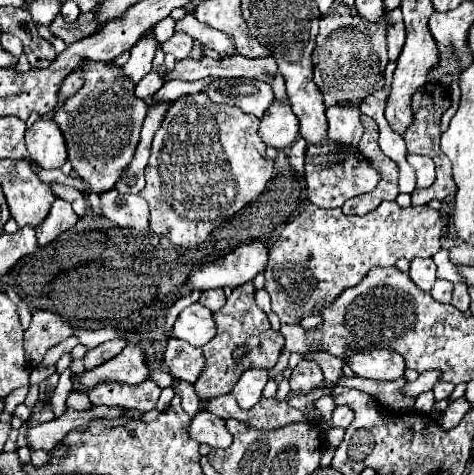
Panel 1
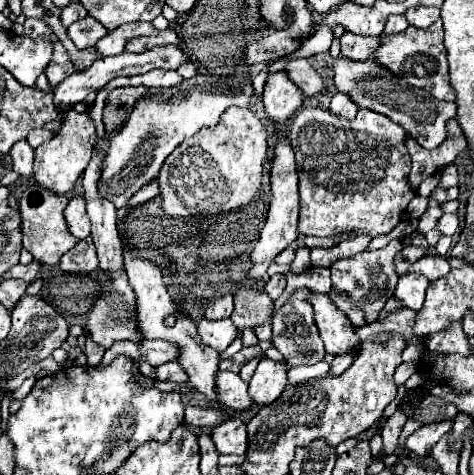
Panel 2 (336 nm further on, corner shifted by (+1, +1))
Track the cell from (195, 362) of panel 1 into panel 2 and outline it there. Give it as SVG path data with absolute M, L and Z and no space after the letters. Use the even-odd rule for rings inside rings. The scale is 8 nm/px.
M218 371L216 391L220 395L220 403L230 411L246 411L252 407L252 399L248 397L248 383L240 379L240 375L230 371Z

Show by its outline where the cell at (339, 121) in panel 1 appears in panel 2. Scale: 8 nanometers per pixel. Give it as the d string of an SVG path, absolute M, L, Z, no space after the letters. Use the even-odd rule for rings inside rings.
M336 93L330 101L330 109L346 119L354 119L356 113L358 113L358 105L350 99L350 97L344 97L344 93Z

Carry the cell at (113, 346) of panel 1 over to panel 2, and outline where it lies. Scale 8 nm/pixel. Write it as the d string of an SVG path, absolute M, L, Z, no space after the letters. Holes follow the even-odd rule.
M142 341L140 345L140 353L146 357L146 361L154 367L164 365L168 361L176 361L180 355L180 349L176 349L176 345L168 343L168 341Z

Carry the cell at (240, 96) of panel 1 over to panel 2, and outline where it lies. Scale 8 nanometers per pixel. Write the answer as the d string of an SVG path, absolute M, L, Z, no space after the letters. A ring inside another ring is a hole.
M196 75L172 89L148 89L148 95L136 103L124 129L110 139L104 165L100 165L100 197L112 201L116 209L124 207L136 189L158 177L162 163L174 147L182 143L182 139L192 137L202 127L216 125L220 115L232 105L248 107L250 95L252 85L248 79L234 75Z

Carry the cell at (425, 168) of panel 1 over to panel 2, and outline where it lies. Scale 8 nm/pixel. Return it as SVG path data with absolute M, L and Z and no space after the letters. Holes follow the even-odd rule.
M302 107L296 111L290 127L290 141L296 153L296 165L300 175L300 223L298 233L314 237L334 237L348 235L344 239L354 239L356 235L388 235L406 213L408 203L416 195L412 191L408 173L410 173L410 155L404 145L404 129L380 113L368 109L358 111L354 121L336 117L330 109L320 107Z

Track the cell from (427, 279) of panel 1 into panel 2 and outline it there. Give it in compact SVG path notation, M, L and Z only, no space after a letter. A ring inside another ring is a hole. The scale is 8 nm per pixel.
M406 273L400 277L398 287L396 287L396 299L414 311L418 311L424 303L424 293L428 287L428 279L418 275L418 273Z

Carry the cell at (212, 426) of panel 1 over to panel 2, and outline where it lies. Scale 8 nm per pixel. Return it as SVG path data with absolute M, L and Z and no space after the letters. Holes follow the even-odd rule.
M228 419L226 423L220 423L212 433L212 441L216 443L218 453L244 455L248 449L246 423L240 419Z

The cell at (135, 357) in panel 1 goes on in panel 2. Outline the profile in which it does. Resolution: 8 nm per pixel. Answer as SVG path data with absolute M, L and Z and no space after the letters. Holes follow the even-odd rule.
M176 361L156 367L156 375L160 381L174 381L174 383L186 383L188 381L188 375L184 373L184 369Z

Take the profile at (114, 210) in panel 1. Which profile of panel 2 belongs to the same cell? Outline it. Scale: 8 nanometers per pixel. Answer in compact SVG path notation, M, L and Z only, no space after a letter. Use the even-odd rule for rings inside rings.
M18 141L10 149L10 155L12 155L12 163L14 163L16 173L20 173L22 177L30 177L32 175L32 159L34 159L32 147L26 141Z

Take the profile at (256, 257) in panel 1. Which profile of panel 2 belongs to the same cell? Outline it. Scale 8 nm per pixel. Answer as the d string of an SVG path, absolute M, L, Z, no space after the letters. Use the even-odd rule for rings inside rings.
M280 139L274 145L274 157L272 157L272 165L270 165L270 207L268 207L268 215L266 215L266 225L260 233L258 241L264 243L256 243L250 259L252 263L264 263L264 261L274 261L274 257L298 237L298 211L300 211L300 195L298 195L298 171L296 171L296 163L294 163L294 151L290 147L290 143L286 139Z

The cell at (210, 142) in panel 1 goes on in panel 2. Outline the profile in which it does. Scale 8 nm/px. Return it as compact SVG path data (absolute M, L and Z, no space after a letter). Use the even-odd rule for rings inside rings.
M226 109L218 125L184 139L164 161L158 175L164 213L170 217L216 215L250 203L262 183L266 149L266 129L260 119L250 109Z

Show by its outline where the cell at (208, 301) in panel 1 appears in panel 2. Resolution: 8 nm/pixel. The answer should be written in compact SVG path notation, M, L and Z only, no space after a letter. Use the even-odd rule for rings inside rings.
M224 295L218 301L214 301L208 309L206 309L206 319L226 319L230 317L234 311L234 301L232 295Z

